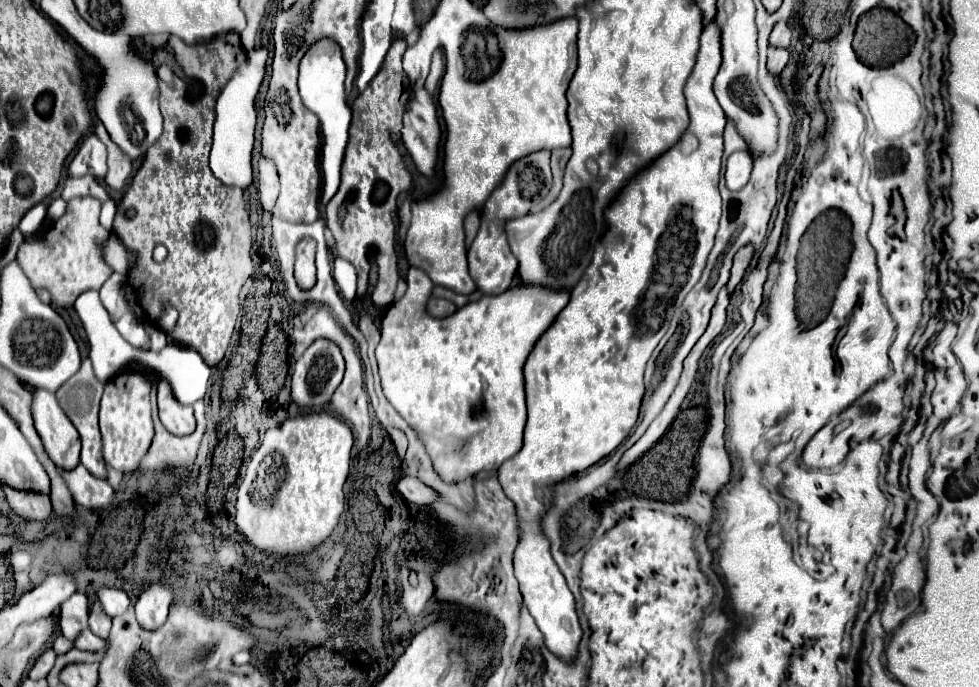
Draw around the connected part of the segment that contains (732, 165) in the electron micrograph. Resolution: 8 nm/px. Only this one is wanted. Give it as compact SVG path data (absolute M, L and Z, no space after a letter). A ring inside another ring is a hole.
M732 152L726 160L724 172L728 190L742 190L750 180L750 172L752 172L752 156L748 152Z

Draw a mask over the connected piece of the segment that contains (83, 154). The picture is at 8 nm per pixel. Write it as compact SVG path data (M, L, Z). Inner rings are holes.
M92 134L88 136L82 146L78 148L74 160L70 162L68 174L72 178L78 176L94 176L94 178L106 178L108 164L106 164L106 146Z

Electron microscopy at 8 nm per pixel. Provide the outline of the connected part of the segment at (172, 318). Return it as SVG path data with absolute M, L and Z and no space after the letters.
M166 306L166 310L162 312L158 324L160 328L166 332L166 334L172 334L172 330L176 328L176 322L178 322L178 310L172 308L172 306Z

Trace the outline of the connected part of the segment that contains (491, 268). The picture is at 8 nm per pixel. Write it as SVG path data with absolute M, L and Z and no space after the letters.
M538 150L524 158L518 158L506 172L502 184L486 200L484 210L482 210L482 226L468 250L470 276L474 278L474 282L482 294L502 294L504 290L508 290L512 286L516 272L518 272L518 260L508 246L508 240L504 234L504 222L508 218L518 218L518 216L528 214L528 210L532 206L536 206L548 194L550 186L552 186L550 152Z

